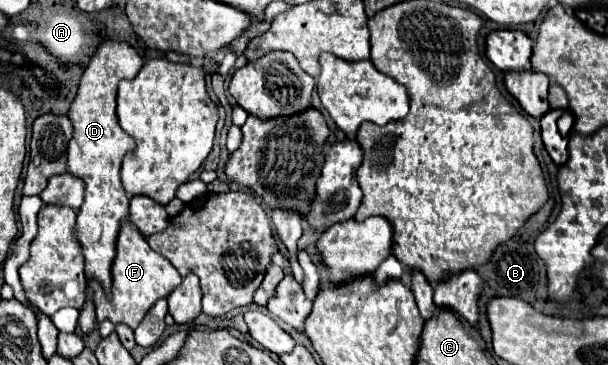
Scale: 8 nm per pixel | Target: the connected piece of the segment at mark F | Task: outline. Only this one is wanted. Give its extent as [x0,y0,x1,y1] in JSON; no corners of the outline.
[88,218,182,328]

